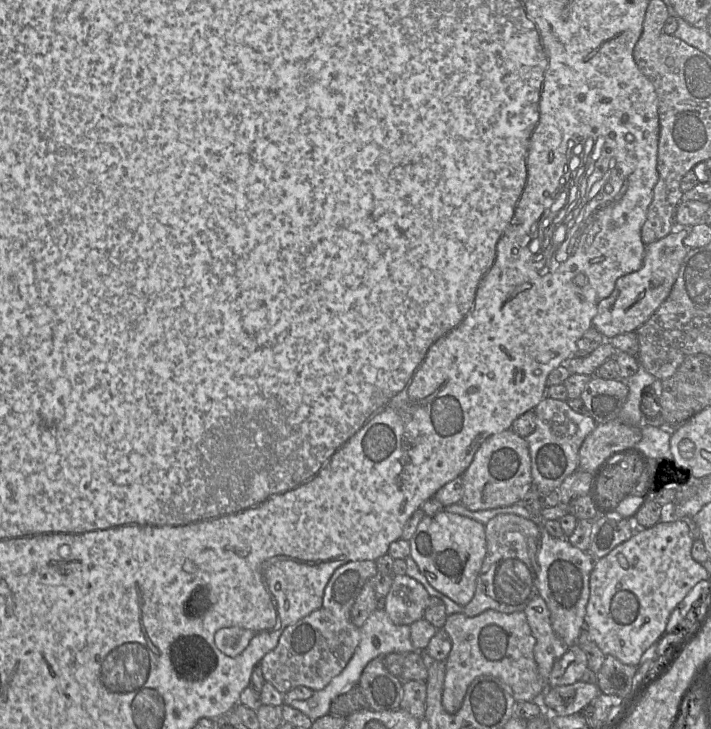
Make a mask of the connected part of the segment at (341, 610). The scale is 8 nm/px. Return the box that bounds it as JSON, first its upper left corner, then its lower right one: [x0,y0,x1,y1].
[259,560,376,693]

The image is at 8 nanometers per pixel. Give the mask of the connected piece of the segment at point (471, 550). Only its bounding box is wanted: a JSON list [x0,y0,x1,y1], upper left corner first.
[410,513,487,606]

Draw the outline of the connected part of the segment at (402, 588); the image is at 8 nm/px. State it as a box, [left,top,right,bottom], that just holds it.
[384,575,430,625]

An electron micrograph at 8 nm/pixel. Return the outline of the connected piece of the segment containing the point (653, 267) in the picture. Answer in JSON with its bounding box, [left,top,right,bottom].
[592,228,690,340]

